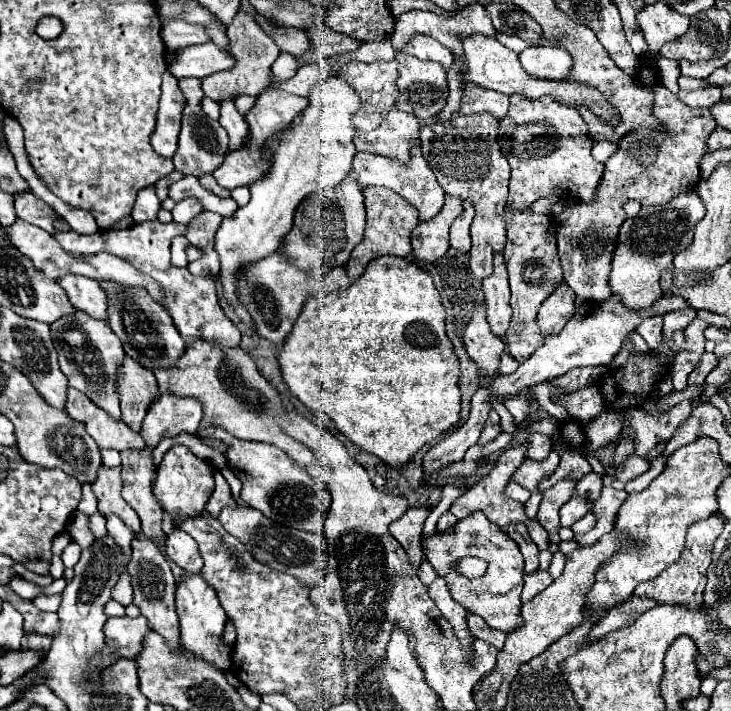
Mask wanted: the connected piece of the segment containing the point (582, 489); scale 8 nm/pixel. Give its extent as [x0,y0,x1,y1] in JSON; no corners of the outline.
[576,473,602,501]

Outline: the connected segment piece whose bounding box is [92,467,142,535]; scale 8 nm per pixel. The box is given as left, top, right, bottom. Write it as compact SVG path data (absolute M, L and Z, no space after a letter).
M102 467L98 471L98 481L92 485L92 491L98 499L98 511L104 517L106 515L118 515L126 523L126 527L130 527L130 531L134 535L140 535L140 531L142 531L140 517L120 495L120 491L122 491L120 467L114 467L114 469Z

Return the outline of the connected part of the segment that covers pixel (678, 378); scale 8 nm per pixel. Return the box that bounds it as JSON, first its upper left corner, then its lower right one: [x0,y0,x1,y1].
[670,319,708,391]

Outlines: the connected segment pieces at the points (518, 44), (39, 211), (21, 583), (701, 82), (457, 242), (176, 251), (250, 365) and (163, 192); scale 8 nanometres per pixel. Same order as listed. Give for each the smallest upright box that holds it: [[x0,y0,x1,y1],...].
[[496,33,528,53],[14,193,58,231],[9,577,41,600],[678,77,710,89],[450,201,474,253],[171,236,189,267],[154,341,314,469],[155,171,183,201]]

